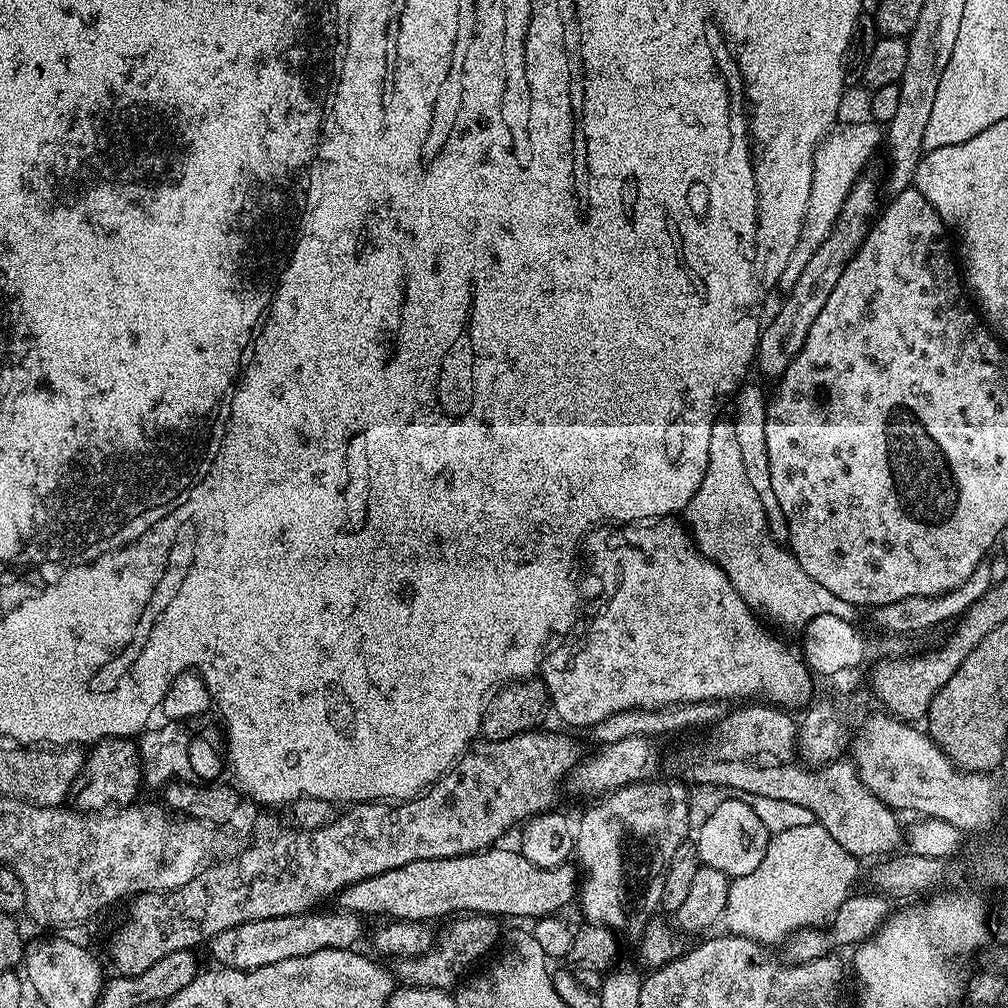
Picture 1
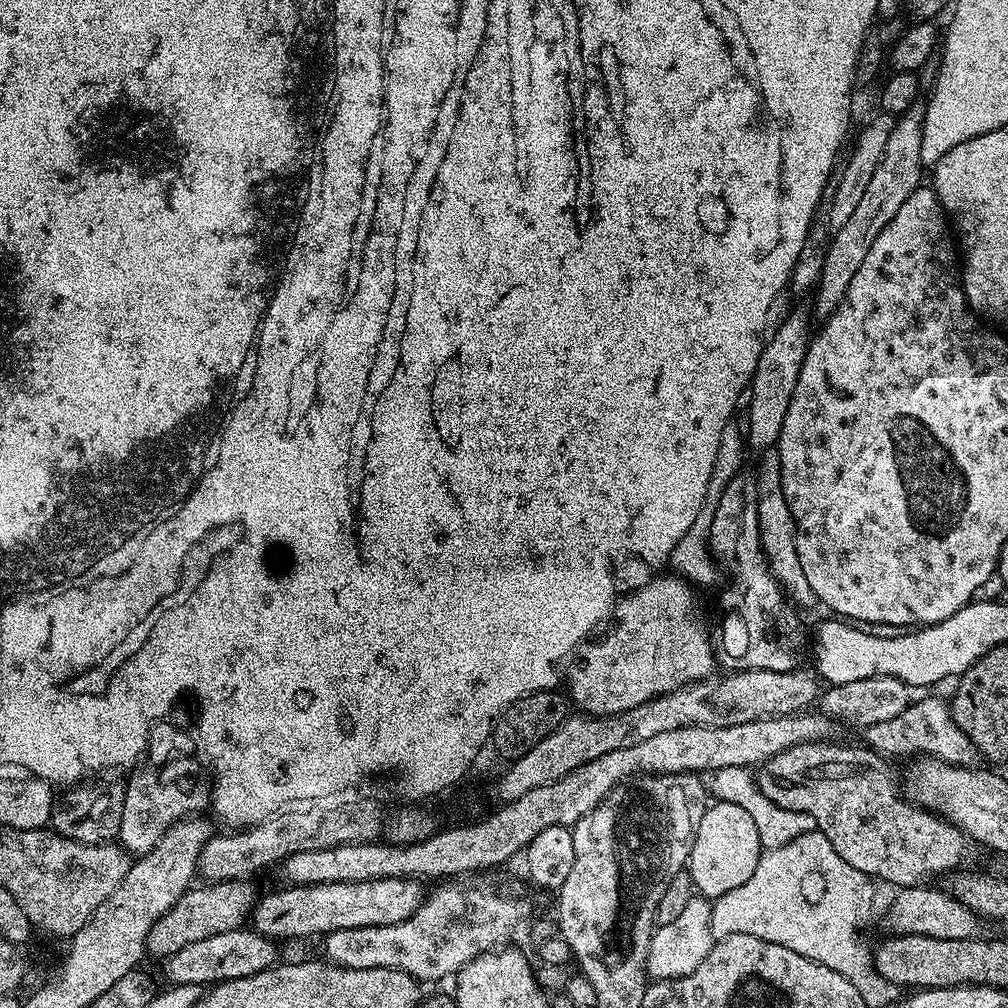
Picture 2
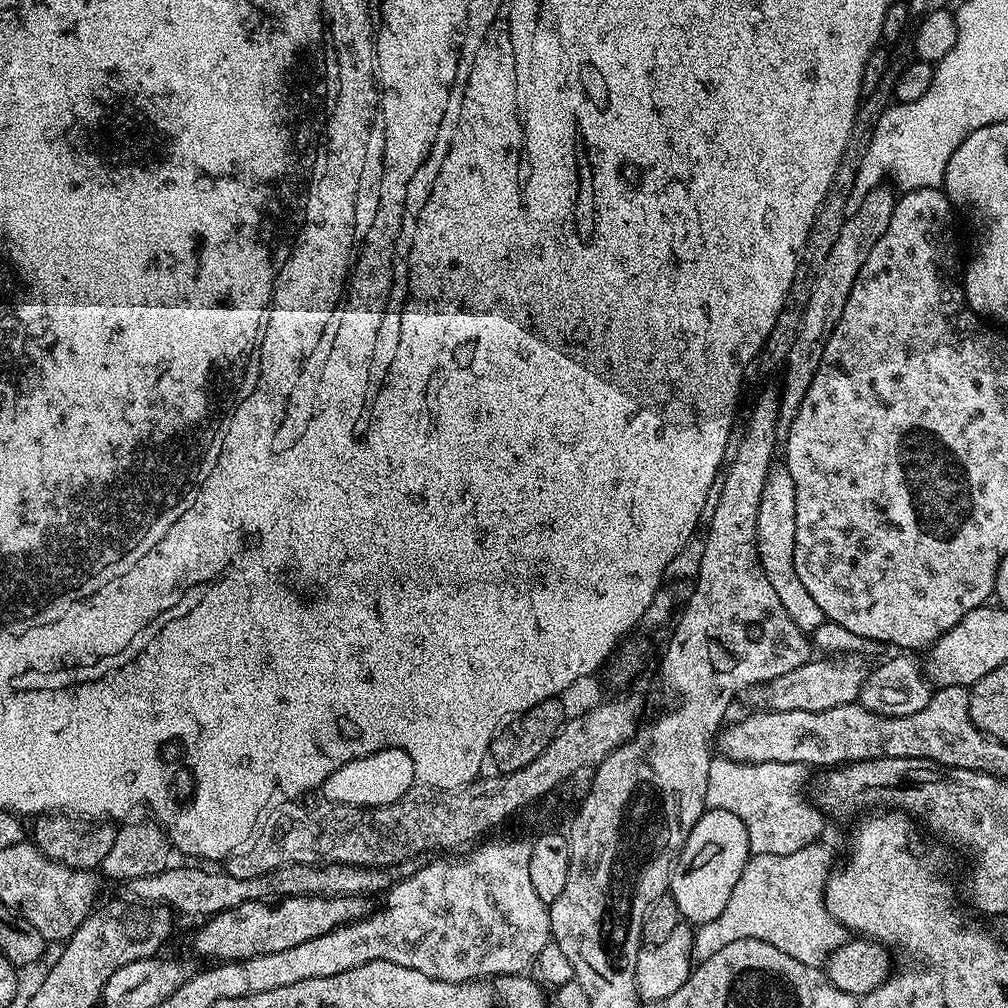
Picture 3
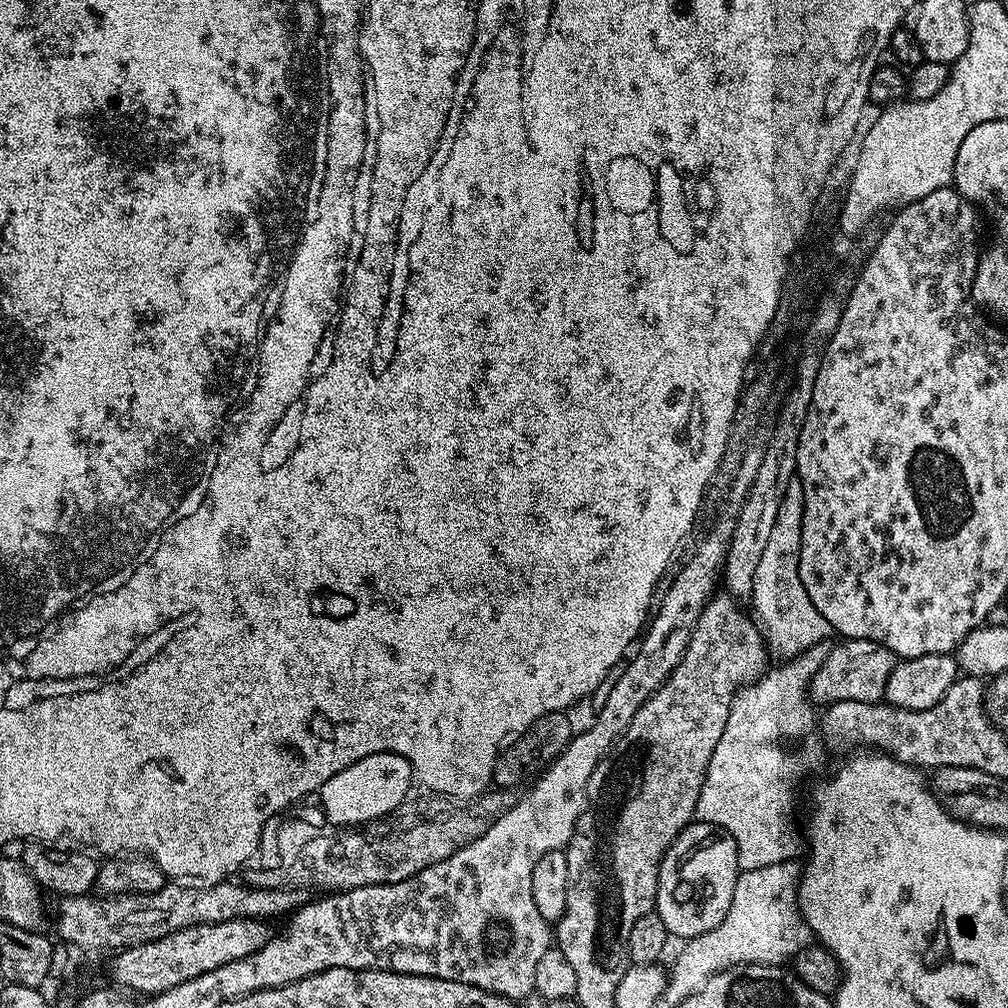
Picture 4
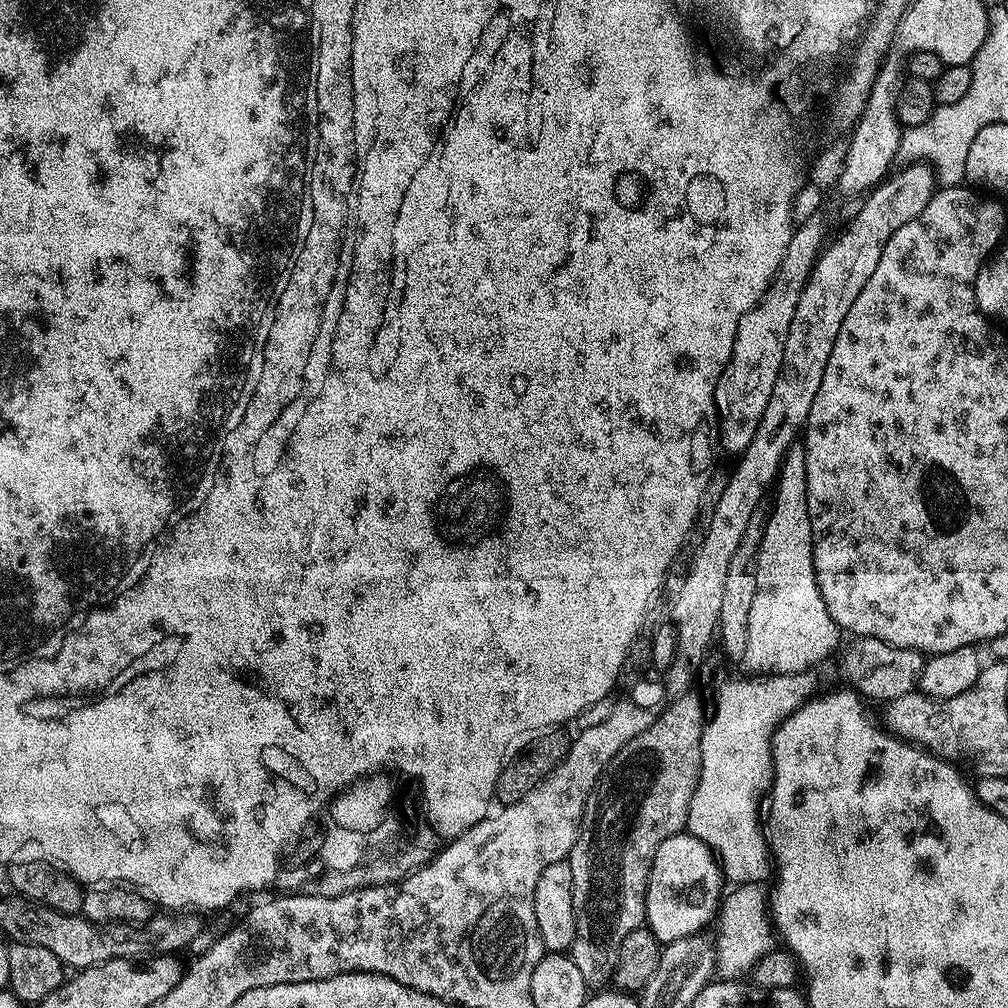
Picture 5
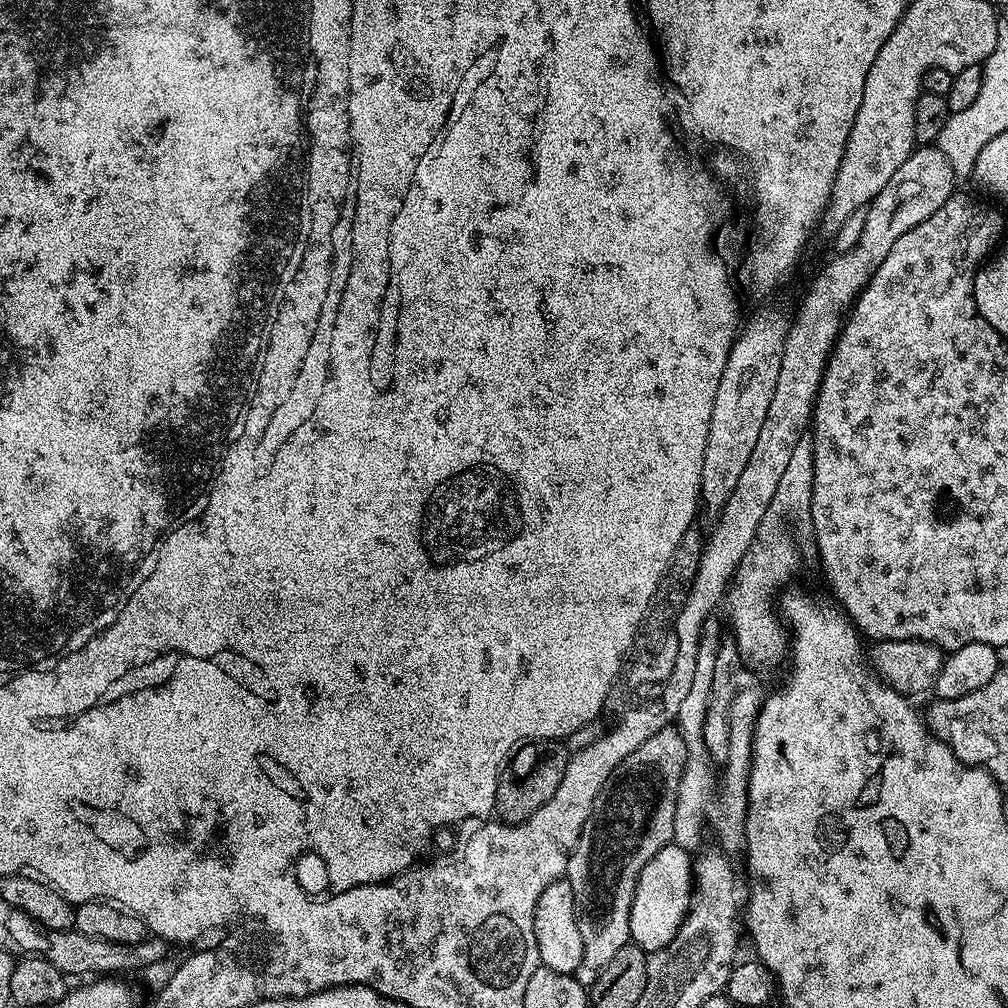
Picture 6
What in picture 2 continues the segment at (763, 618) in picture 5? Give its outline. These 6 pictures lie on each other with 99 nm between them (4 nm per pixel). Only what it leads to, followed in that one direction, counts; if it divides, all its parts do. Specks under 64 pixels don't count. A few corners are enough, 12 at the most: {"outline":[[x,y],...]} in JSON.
{"outline":[[759,453],[760,545],[772,575],[801,609],[817,603],[798,562],[782,494],[780,453]]}

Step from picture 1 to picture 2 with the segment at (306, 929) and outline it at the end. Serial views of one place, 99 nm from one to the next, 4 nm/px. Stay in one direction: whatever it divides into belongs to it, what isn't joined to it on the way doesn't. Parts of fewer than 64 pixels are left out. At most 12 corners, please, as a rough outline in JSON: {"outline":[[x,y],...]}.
{"outline":[[251,927],[210,934],[163,961],[169,985],[265,972],[277,941]]}

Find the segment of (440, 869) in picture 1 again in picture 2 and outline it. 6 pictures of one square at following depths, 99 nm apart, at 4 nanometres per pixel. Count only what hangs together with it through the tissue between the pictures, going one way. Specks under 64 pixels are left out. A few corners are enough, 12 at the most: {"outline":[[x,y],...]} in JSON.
{"outline":[[418,880],[280,886],[250,924],[269,940],[394,926]]}

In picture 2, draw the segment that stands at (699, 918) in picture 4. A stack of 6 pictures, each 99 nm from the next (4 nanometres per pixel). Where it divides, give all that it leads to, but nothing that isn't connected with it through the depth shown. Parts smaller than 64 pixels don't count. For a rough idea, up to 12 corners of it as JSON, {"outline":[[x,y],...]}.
{"outline":[[712,802],[686,871],[717,898],[754,874],[758,829],[742,806]]}

